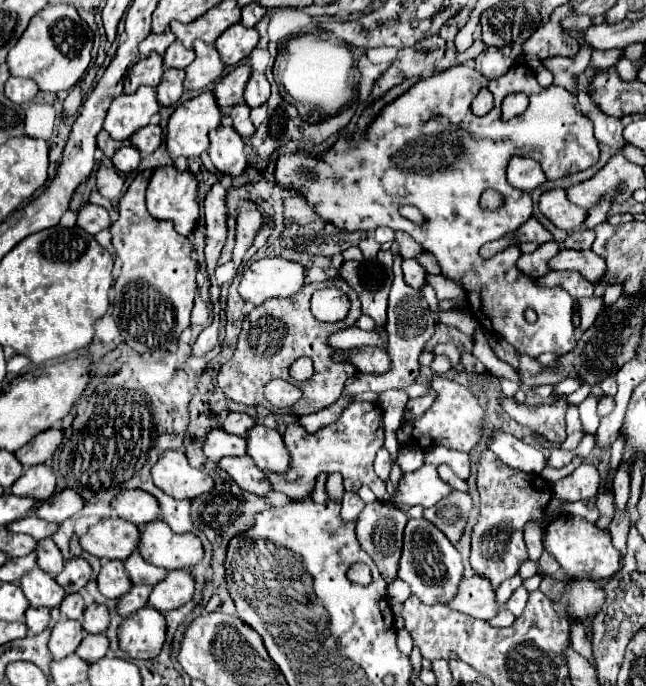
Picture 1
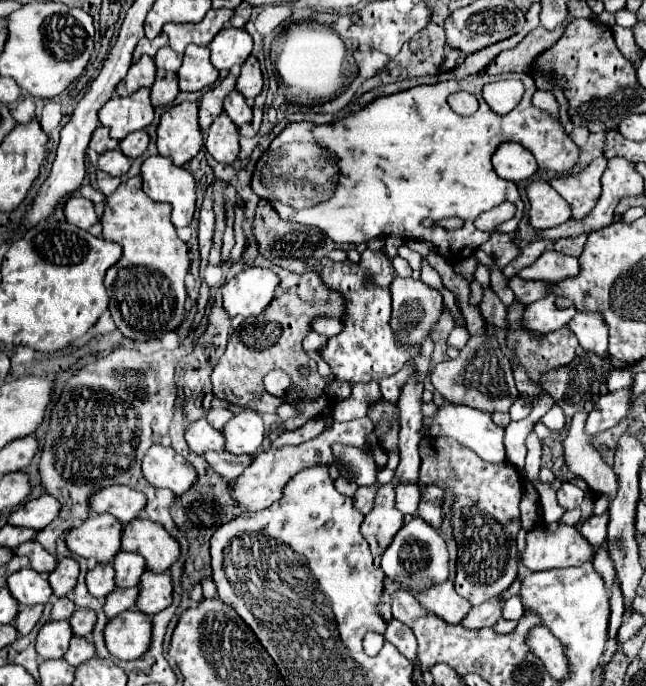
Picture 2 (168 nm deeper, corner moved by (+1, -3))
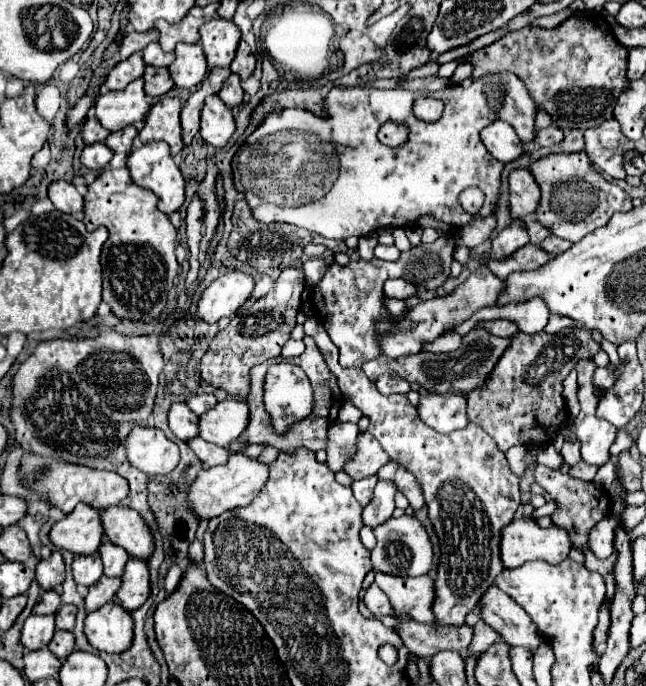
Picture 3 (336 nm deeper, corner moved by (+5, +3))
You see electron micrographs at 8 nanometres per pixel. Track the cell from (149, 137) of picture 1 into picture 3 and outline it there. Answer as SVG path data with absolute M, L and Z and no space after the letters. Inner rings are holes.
M131 125L131 127L125 127L123 131L111 133L111 135L105 139L105 145L107 145L113 153L129 153L135 137L137 137L137 129Z

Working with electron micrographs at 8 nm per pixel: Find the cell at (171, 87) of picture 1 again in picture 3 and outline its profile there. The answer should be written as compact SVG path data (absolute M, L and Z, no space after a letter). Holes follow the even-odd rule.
M147 67L143 73L143 79L145 79L145 93L149 97L163 97L175 85L175 83L171 83L169 71L165 67L163 69Z

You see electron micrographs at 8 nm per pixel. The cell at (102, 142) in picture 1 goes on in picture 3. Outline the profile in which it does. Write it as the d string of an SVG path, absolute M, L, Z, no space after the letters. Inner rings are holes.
M89 115L87 121L85 121L85 125L83 125L81 135L83 135L83 143L91 145L95 141L105 141L107 135L109 135L109 131L99 123L99 119L95 115Z

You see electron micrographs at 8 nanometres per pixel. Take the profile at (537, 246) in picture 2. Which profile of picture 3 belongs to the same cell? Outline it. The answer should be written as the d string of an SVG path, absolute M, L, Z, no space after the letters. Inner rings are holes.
M513 221L511 225L507 225L493 241L491 241L491 253L481 259L481 264L485 265L491 259L501 259L507 257L511 253L515 253L519 247L527 245L527 229L521 221Z

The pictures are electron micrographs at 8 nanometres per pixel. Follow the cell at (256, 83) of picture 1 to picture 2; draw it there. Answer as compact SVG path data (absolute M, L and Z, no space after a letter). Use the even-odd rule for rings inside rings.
M251 55L243 65L241 65L241 73L237 79L237 87L235 87L245 99L253 101L261 89L263 89L263 77L261 77L261 69L259 69L259 61Z

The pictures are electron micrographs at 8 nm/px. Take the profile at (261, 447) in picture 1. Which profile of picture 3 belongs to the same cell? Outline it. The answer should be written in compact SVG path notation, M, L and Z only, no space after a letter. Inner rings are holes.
M223 399L199 417L199 437L219 447L227 447L247 427L249 407L241 399Z

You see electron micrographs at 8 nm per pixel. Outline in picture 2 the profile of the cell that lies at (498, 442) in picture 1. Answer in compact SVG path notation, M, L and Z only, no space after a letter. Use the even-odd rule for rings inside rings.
M445 405L445 407L439 409L435 419L425 417L425 423L429 425L433 437L443 437L443 435L455 437L459 443L467 445L469 449L473 449L479 457L483 457L489 463L507 461L507 449L505 449L505 443L503 443L505 429L495 425L491 415L487 415L483 411L477 411L477 409L471 409L471 407L465 407L465 405Z

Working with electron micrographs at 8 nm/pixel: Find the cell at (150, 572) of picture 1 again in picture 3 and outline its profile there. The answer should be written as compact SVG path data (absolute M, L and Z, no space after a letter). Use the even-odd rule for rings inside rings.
M111 541L101 543L99 555L101 555L101 561L103 561L103 569L105 569L103 573L107 577L119 577L123 573L123 563L127 563L127 559L129 559L127 551L123 551L119 545L113 545Z

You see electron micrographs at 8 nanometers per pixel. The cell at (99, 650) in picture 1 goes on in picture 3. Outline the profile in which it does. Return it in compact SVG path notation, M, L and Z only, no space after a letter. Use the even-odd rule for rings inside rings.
M55 631L53 639L49 643L49 649L55 657L65 659L71 651L75 651L75 637L69 631Z

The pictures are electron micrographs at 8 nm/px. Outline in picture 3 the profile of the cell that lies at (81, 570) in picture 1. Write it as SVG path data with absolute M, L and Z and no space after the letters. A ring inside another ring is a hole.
M53 551L49 559L41 559L35 567L35 581L41 589L55 589L65 579L65 565L59 551Z

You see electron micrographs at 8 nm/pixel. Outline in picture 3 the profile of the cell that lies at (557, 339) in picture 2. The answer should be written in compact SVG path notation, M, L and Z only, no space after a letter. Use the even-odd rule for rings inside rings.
M575 325L559 333L519 333L501 355L483 387L467 397L467 417L479 423L501 451L515 445L549 445L567 427L567 407L561 397L563 379L581 359L593 359L599 351L591 329Z

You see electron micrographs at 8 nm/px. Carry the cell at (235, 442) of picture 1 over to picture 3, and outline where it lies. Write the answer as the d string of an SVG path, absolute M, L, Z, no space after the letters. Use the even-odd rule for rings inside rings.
M173 403L171 405L169 427L175 433L175 437L187 441L191 435L197 435L199 433L197 421L199 421L199 417L195 413L191 413L185 403Z

